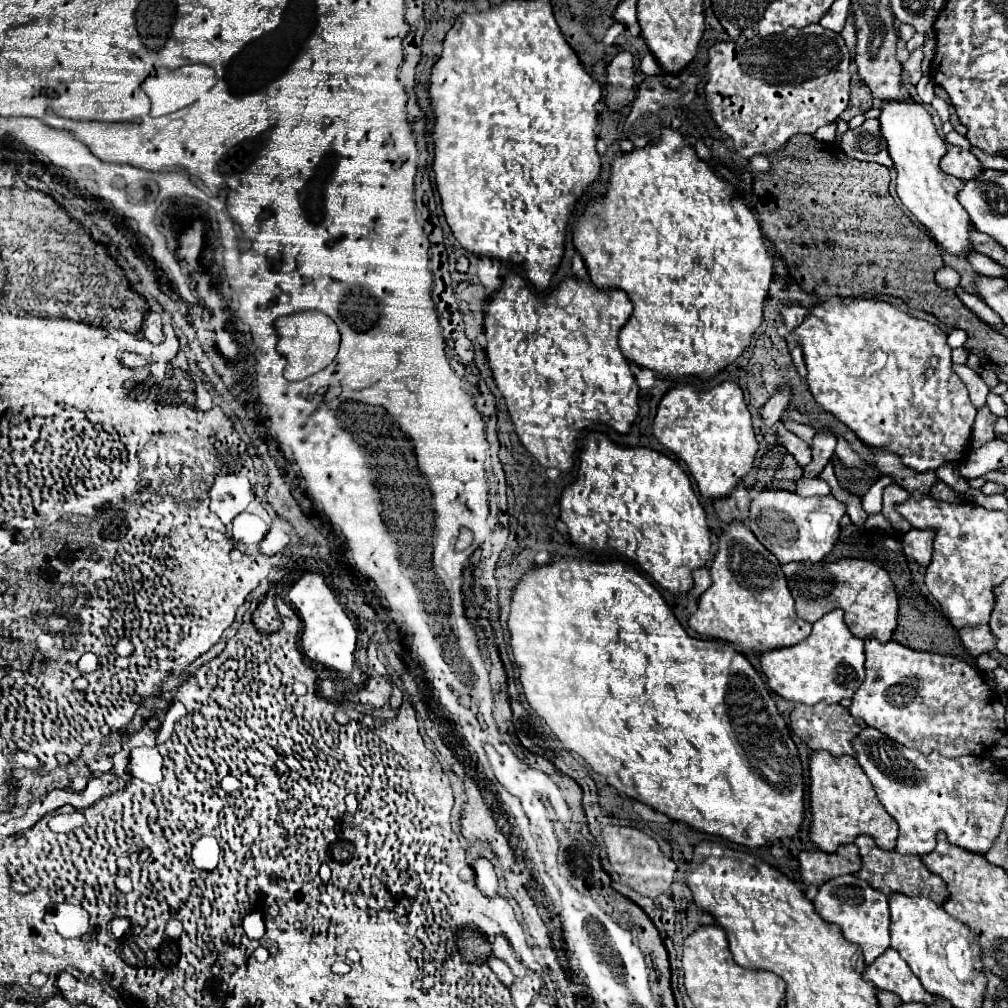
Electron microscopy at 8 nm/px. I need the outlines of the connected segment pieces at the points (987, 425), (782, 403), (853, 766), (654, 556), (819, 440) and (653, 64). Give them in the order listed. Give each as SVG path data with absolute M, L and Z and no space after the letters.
M988 406L978 410L976 422L972 426L972 438L970 438L972 448L980 448L982 444L986 444L986 442L996 438L994 436L994 422L996 422L996 416L988 410Z
M782 386L782 388L764 404L762 414L760 414L762 424L774 426L774 424L782 418L782 412L784 412L788 400L790 400L790 388L788 388L788 386Z
M818 750L810 756L810 812L810 840L824 852L834 852L840 844L852 842L858 834L870 834L882 850L896 846L898 826L882 808L872 782L854 756L834 758L826 750Z
M586 432L578 456L578 478L564 488L560 508L560 518L578 546L598 552L614 550L640 564L674 594L686 594L692 588L690 572L706 566L710 558L712 544L704 508L688 474L662 452L622 448L606 434Z
M822 428L816 432L814 440L812 440L812 462L808 466L804 466L804 476L818 476L822 472L822 468L826 466L826 462L832 458L836 448L836 436L830 428Z
M647 50L646 54L642 58L643 62L640 62L640 70L646 76L659 76L660 70L658 70L658 63L654 56Z

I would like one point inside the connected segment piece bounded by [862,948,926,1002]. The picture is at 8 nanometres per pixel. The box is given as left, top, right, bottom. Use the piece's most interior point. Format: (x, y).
(889, 972)

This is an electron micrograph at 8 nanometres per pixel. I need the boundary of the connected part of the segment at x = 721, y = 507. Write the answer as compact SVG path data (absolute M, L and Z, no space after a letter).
M738 484L728 498L716 498L714 508L722 522L730 520L746 520L750 506L750 492L742 484Z

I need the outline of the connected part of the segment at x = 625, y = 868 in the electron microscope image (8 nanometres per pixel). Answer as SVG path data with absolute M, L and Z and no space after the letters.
M606 826L602 830L602 838L604 838L606 850L608 850L608 860L614 868L614 872L630 888L638 890L640 894L644 894L648 898L656 898L656 896L664 894L668 890L668 886L674 882L676 864L668 856L662 854L662 850L658 848L658 842L652 836L644 834L642 830L638 830L634 826Z

